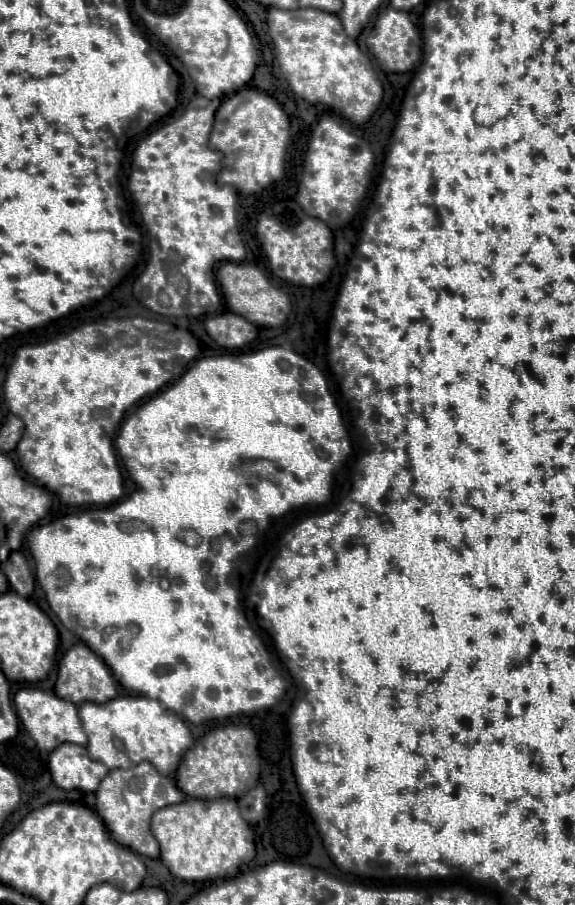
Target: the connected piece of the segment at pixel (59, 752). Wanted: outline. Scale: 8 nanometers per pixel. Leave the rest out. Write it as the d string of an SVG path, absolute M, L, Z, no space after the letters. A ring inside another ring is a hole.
M62 743L50 753L52 781L62 789L96 791L100 781L106 777L108 767L92 761L86 747L74 743Z

